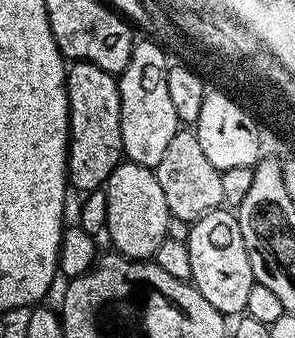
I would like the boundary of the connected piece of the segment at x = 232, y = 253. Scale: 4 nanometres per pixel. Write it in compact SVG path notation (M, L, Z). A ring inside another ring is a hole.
M225 207L213 208L199 220L189 225L190 236L185 237L188 258L192 261L190 280L212 306L227 318L245 313L248 294L256 283L252 266L248 262L248 250L244 246L244 234L240 234L237 215Z

